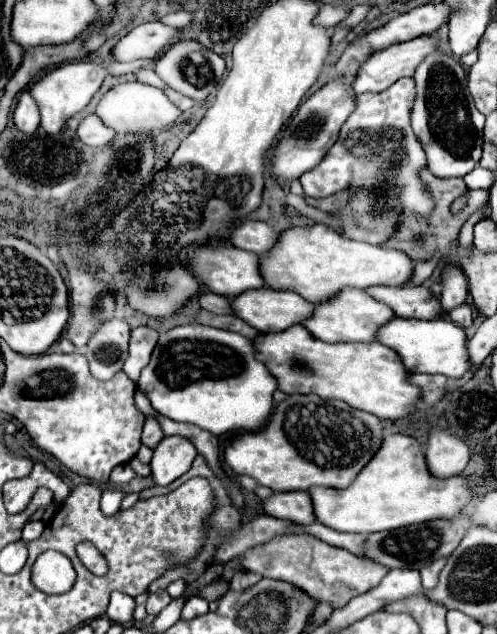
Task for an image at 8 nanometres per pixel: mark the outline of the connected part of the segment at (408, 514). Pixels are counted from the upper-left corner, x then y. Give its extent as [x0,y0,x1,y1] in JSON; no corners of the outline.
[309,434,471,534]

